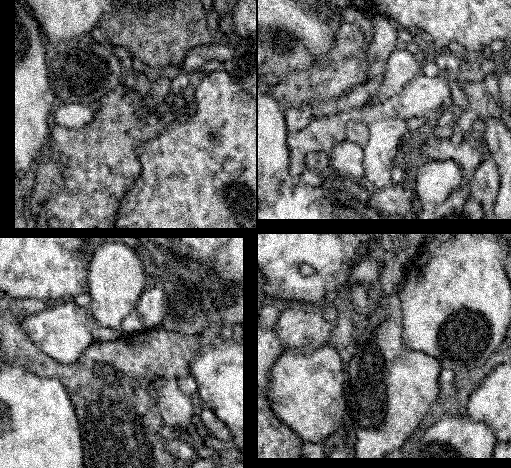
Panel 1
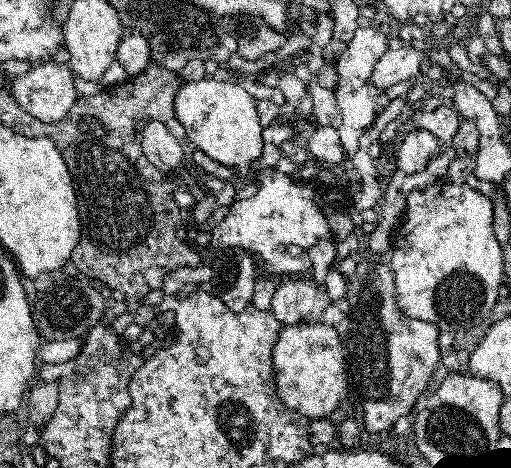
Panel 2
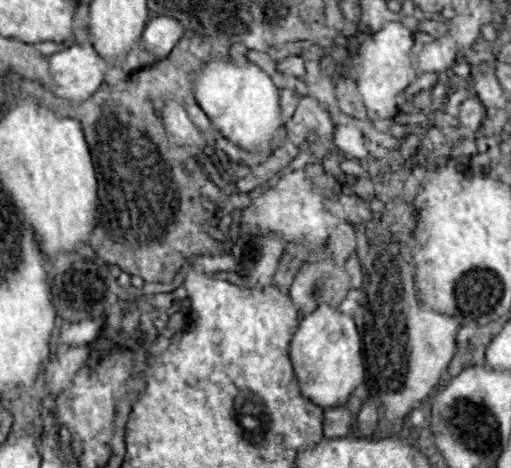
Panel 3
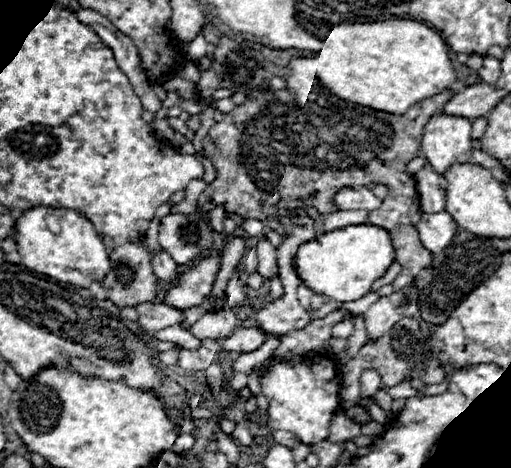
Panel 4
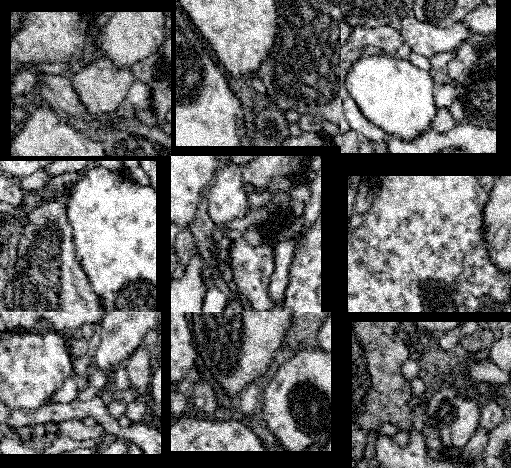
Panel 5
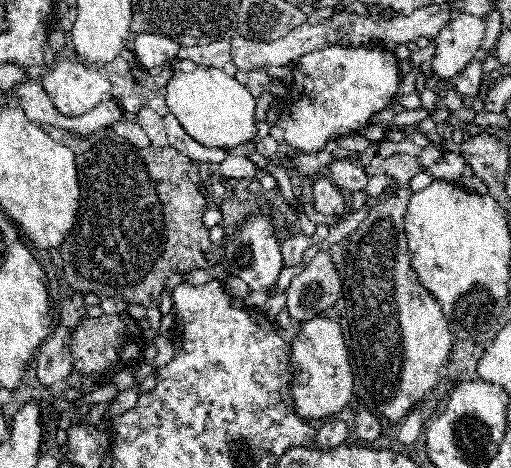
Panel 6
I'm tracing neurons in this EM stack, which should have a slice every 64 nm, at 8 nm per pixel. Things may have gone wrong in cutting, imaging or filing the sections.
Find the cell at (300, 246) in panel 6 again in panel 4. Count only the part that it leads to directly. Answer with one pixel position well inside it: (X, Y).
(163, 268)

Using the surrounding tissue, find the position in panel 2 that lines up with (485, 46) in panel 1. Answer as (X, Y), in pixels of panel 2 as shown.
(447, 14)

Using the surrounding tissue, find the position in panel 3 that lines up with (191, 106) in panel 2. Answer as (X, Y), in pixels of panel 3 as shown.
(214, 94)

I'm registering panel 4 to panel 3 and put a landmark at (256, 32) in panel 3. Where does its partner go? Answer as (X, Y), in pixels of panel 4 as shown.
(391, 311)

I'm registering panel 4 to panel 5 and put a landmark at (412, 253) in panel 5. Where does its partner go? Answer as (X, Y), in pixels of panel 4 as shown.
(88, 143)

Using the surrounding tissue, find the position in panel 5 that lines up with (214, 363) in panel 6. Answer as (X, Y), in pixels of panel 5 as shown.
(413, 211)

